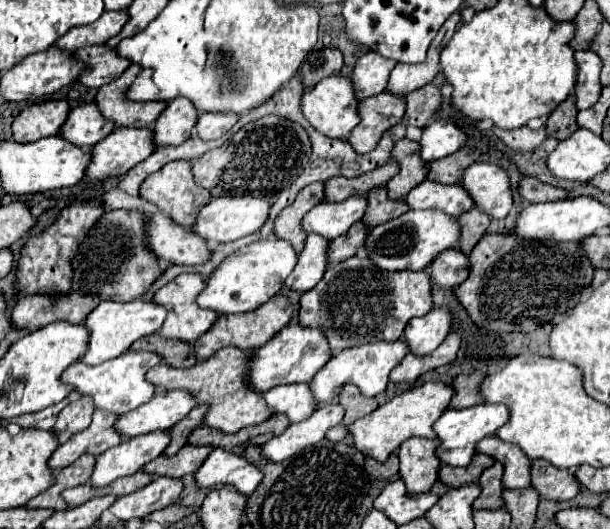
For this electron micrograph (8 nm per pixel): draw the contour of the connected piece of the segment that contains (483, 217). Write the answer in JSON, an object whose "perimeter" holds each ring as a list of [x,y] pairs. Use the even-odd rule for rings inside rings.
{"perimeter":[[[473,206],[467,214],[459,216],[459,222],[463,224],[463,238],[459,242],[459,248],[465,254],[469,254],[475,248],[475,244],[479,242],[479,238],[487,232],[491,218],[487,214],[483,214],[483,210],[479,206]],[[479,224],[481,224],[481,234],[479,234]]]}

